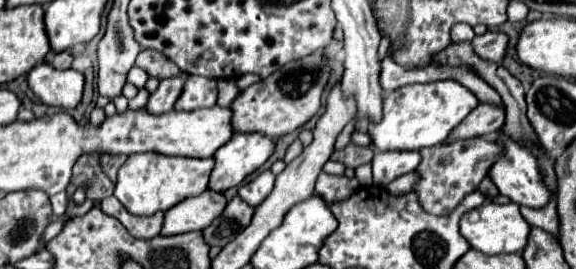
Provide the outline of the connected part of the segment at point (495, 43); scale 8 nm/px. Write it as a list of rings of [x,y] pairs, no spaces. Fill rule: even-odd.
[[[488,31],[484,35],[476,35],[472,39],[472,49],[480,59],[486,61],[494,61],[500,63],[504,59],[504,51],[506,51],[506,43],[508,37],[504,33],[496,33],[496,31]]]

